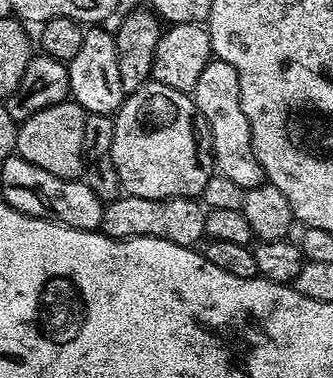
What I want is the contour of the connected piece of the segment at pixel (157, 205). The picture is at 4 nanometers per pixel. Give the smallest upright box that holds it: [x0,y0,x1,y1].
[99,193,207,248]

